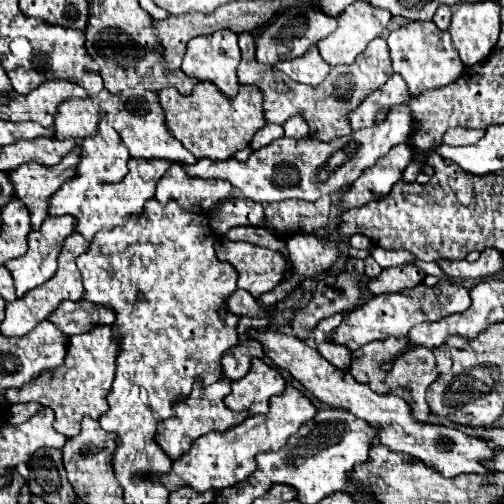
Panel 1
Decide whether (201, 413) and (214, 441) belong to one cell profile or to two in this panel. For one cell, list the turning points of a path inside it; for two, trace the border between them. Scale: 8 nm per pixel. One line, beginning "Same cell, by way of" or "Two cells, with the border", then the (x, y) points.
Two cells, with the border (178, 457), (184, 456), (189, 452), (193, 442), (196, 442), (201, 436), (214, 431), (226, 432), (229, 428), (240, 424), (247, 417)

